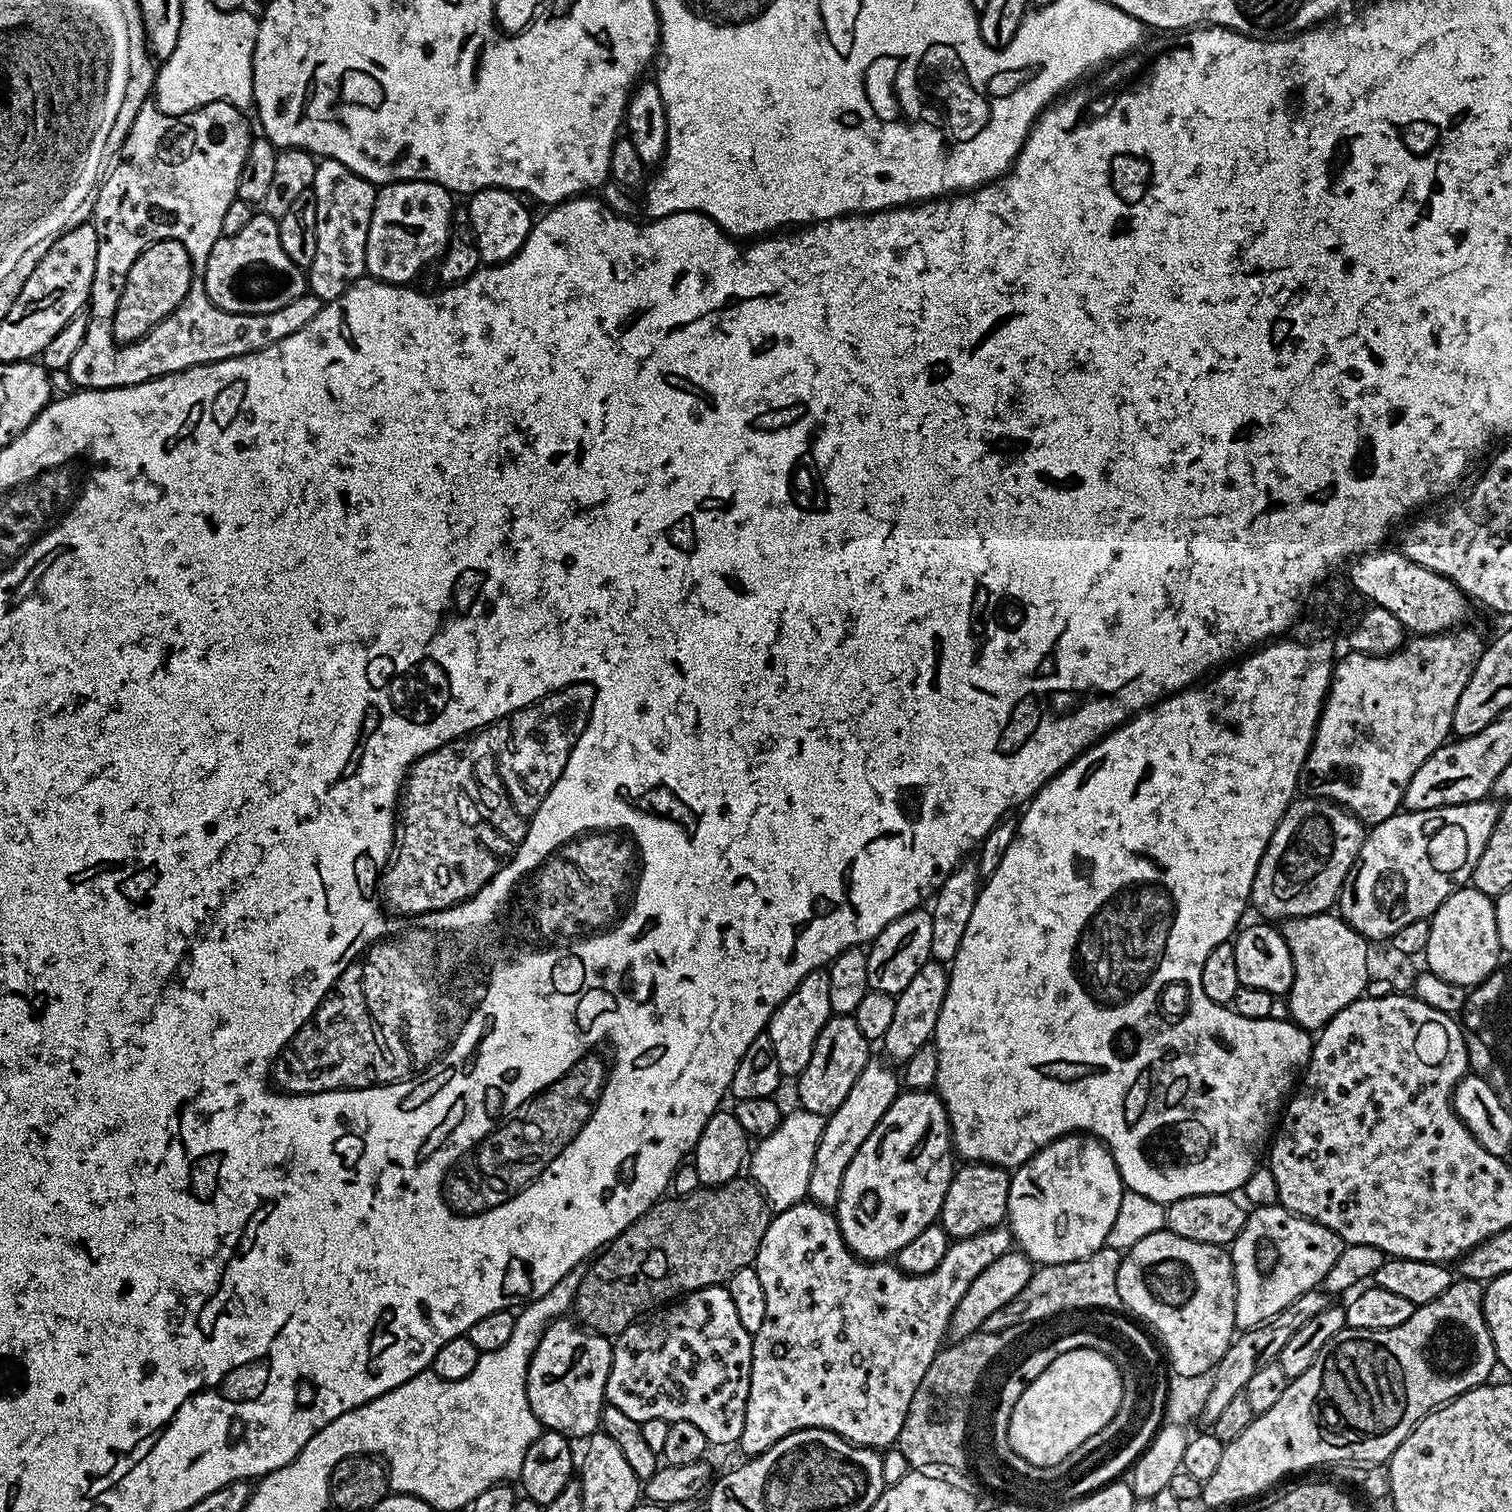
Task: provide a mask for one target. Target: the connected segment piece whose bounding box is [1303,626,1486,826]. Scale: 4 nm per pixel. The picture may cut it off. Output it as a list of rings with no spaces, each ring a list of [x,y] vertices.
[[[1464,626],[1451,634],[1416,636],[1391,656],[1367,656],[1349,651],[1337,664],[1335,661],[1320,721],[1314,729],[1312,749],[1304,757],[1303,771],[1308,772],[1311,795],[1340,805],[1365,826],[1381,824],[1401,811],[1414,770],[1449,739],[1454,706],[1458,706],[1458,698],[1485,647],[1479,634]]]

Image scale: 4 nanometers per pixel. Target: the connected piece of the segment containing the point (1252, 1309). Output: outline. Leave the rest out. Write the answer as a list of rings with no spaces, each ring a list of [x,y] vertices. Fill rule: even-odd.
[[[1279,1206],[1252,1208],[1248,1220],[1230,1246],[1236,1279],[1236,1326],[1247,1330],[1265,1324],[1294,1298],[1323,1285],[1324,1275],[1338,1262],[1342,1241],[1326,1226],[1315,1224]]]

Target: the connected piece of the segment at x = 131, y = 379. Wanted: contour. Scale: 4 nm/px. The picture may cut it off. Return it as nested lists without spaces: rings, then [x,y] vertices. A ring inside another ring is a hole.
[[[226,101],[210,102],[181,116],[162,113],[152,102],[144,103],[137,110],[137,117],[134,118],[124,145],[119,150],[120,161],[111,165],[94,196],[98,258],[94,262],[88,329],[82,346],[78,346],[78,354],[70,358],[70,366],[67,368],[77,389],[129,388],[199,364],[213,364],[251,352],[261,352],[266,346],[302,330],[302,326],[306,326],[318,314],[322,302],[311,290],[306,290],[302,298],[294,298],[290,306],[282,306],[282,310],[270,310],[266,314],[254,315],[238,315],[236,312],[224,311],[206,294],[203,277],[206,262],[210,258],[214,242],[221,237],[222,217],[226,215],[230,202],[237,200],[238,174],[242,174],[242,162],[246,162],[246,154],[254,139],[246,117],[248,116],[243,111]],[[165,239],[176,239],[189,252],[193,275],[189,291],[180,305],[145,337],[131,344],[119,345],[112,339],[111,324],[129,268],[143,250]]]

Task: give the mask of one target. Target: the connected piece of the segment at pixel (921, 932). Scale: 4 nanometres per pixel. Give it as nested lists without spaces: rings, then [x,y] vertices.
[[[919,907],[912,912],[902,914],[902,918],[890,922],[890,926],[886,926],[886,930],[882,930],[876,935],[875,940],[871,941],[870,947],[867,949],[866,978],[871,991],[895,997],[902,990],[906,990],[906,986],[913,980],[914,974],[918,974],[918,970],[922,970],[924,963],[932,955],[930,950],[931,921],[931,911]]]

